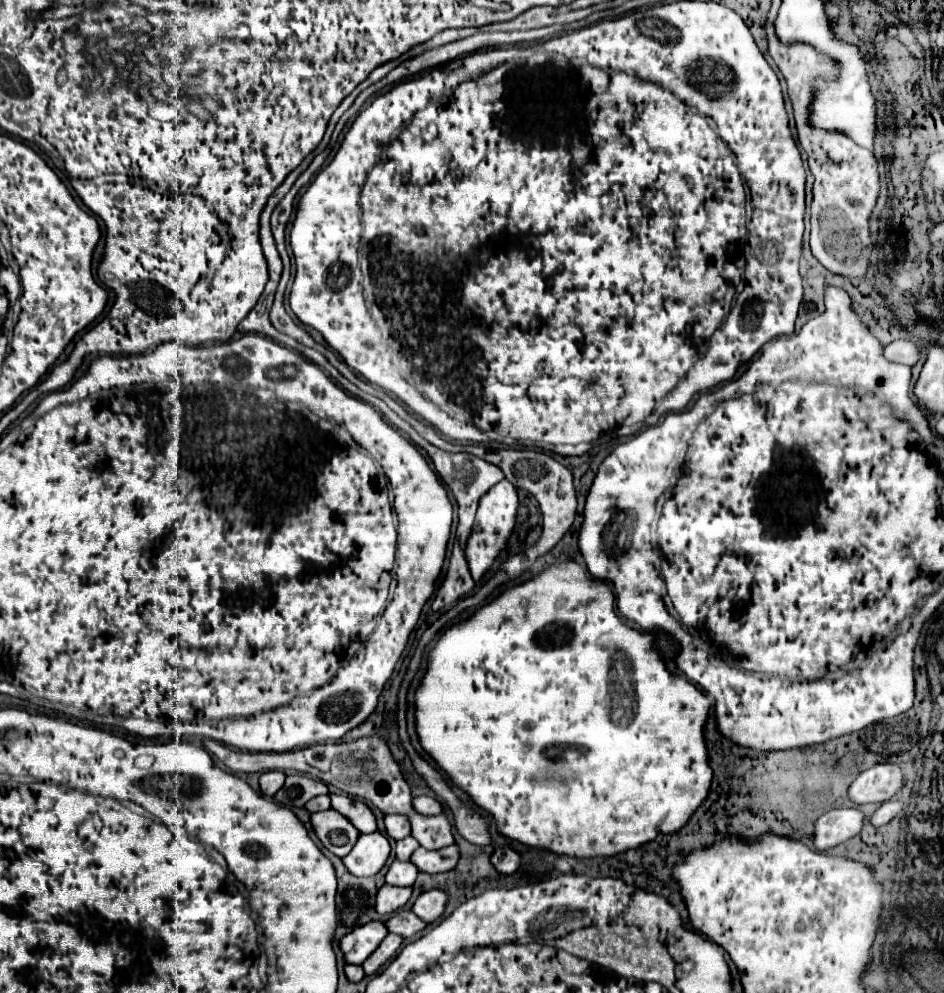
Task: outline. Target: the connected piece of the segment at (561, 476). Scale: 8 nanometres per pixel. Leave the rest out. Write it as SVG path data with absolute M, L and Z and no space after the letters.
M513 448L487 450L487 460L491 464L497 464L505 472L505 478L515 488L523 488L523 490L531 492L541 506L541 514L543 514L541 536L531 548L525 550L525 556L527 556L525 568L529 568L539 556L547 554L561 540L561 536L571 528L571 524L575 520L577 498L575 498L575 488L573 488L573 476L563 464L559 464L551 456L547 456L543 452L535 452L535 450L513 450Z

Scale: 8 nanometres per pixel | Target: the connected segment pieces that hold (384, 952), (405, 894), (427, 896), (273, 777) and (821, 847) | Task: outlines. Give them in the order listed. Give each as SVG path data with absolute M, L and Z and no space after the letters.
M387 934L387 936L383 938L381 946L361 964L363 970L365 970L365 974L367 974L367 976L373 976L393 954L397 954L397 950L401 948L401 944L403 944L403 938L401 938L401 936L397 936L397 934Z
M381 886L375 898L375 910L379 914L391 914L397 912L407 904L411 896L411 888L397 888L397 886Z
M429 890L429 892L423 892L423 894L415 900L415 904L411 906L411 910L413 910L413 914L417 914L421 920L433 922L433 920L437 920L437 918L443 914L445 902L447 902L445 892L441 892L441 890Z
M263 772L259 776L259 788L265 796L273 796L285 782L285 774L283 772Z
M839 808L823 814L813 828L813 846L819 852L827 852L837 844L853 838L865 824L865 816L855 808Z

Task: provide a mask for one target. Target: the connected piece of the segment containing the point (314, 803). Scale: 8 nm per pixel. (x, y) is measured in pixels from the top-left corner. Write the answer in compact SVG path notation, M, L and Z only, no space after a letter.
M317 796L317 798L313 798L313 800L309 800L307 804L305 804L305 810L307 812L321 812L321 810L329 810L331 808L331 804L329 804L329 796Z

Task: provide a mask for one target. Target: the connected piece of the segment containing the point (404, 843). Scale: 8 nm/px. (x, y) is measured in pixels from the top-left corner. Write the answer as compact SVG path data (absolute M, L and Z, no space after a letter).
M407 836L403 840L397 840L397 846L395 846L395 856L397 860L401 862L407 862L411 858L411 854L419 848L419 842L413 838L413 836Z

